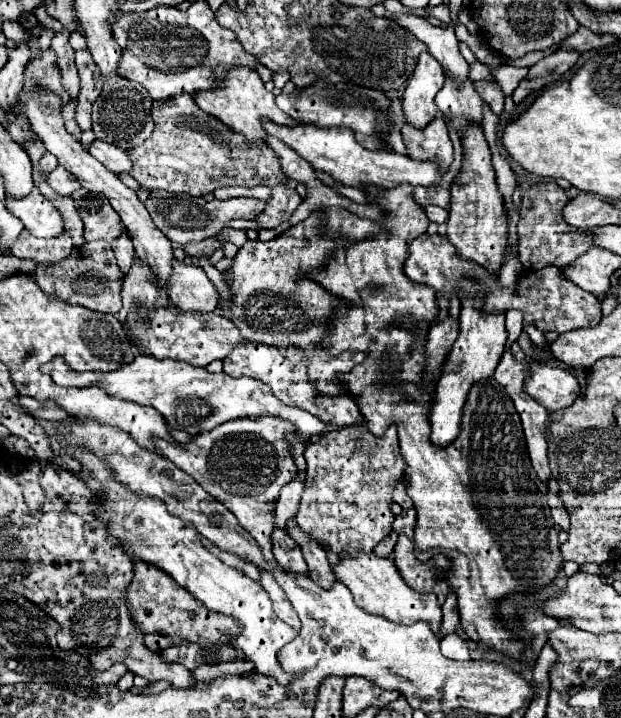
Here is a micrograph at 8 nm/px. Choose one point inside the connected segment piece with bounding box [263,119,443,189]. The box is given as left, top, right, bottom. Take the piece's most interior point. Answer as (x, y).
(335, 151)

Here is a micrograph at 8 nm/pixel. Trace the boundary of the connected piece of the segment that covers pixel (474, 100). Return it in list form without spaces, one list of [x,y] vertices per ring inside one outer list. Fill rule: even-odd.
[[[447,75],[447,81],[445,81],[445,87],[439,91],[439,101],[437,101],[437,107],[439,107],[439,111],[443,113],[443,117],[447,117],[447,119],[451,119],[451,117],[455,117],[455,115],[465,115],[471,123],[481,123],[481,109],[483,109],[483,101],[481,101],[481,97],[477,95],[477,91],[475,91],[475,87],[473,87],[473,83],[469,81],[469,83],[465,83],[465,87],[453,87],[453,79],[449,79],[449,75]]]

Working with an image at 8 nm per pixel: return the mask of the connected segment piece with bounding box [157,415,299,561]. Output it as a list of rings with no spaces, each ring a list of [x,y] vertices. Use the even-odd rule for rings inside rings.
[[[263,415],[259,419],[235,419],[233,423],[223,423],[213,431],[201,431],[201,435],[195,435],[185,445],[157,439],[157,451],[189,473],[209,495],[233,511],[241,527],[261,545],[265,559],[275,561],[271,553],[275,503],[281,487],[299,473],[293,463],[287,435],[289,423],[285,423],[285,419]]]

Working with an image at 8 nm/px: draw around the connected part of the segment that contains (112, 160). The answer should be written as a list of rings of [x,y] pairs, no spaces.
[[[95,139],[95,141],[87,147],[87,151],[89,151],[93,157],[97,157],[109,171],[113,171],[113,173],[129,173],[131,159],[129,159],[129,155],[127,155],[125,151],[121,151],[119,147],[113,147],[113,145],[105,143],[105,141]]]

